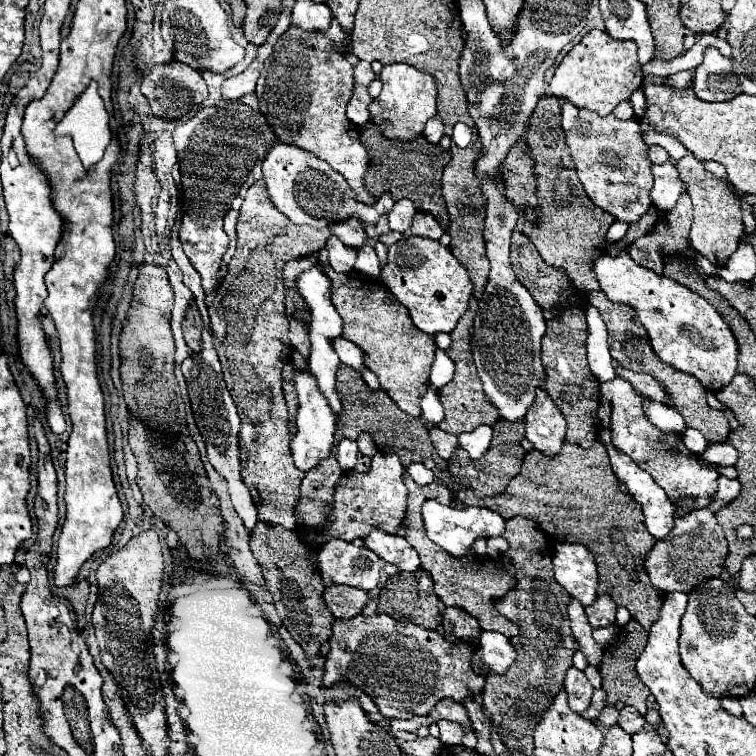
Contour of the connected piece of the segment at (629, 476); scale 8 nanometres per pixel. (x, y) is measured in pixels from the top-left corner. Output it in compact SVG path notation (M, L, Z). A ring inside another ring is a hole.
M602 429L602 431L600 431L600 441L602 441L602 445L606 447L606 451L608 451L608 455L610 455L610 465L612 465L614 475L618 477L618 481L622 481L622 483L626 485L626 489L630 491L630 495L642 505L642 509L644 509L644 523L646 523L646 529L650 531L650 535L652 535L654 539L666 537L666 535L670 533L670 529L674 527L674 517L676 517L676 513L674 513L674 505L672 505L672 501L666 497L664 489L650 477L650 473L646 473L644 469L640 469L626 453L622 453L622 451L618 451L618 449L614 447L614 443L612 443L612 431L610 431L610 429Z

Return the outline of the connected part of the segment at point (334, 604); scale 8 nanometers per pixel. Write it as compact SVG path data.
M332 583L330 587L324 589L324 601L336 619L350 619L358 615L364 609L366 599L368 599L368 593L356 587Z

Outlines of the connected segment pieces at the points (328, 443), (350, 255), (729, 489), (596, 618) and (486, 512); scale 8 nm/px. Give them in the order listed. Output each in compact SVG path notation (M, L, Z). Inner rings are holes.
M294 351L292 353L292 363L296 365L296 391L298 391L298 415L296 415L296 433L292 437L290 449L292 449L292 457L294 463L300 471L310 471L314 467L318 467L324 459L328 459L332 455L332 443L334 443L334 431L336 431L336 417L332 413L332 409L326 405L326 399L318 393L318 387L314 385L314 377L310 377L310 373L302 373L300 369L306 369L306 361Z
M330 237L326 243L326 251L328 251L328 263L334 271L338 273L348 273L354 269L354 261L356 261L356 251L346 247L338 237Z
M718 477L718 489L716 493L710 497L708 509L712 513L718 513L720 509L724 509L730 501L734 501L734 497L738 497L740 493L740 483L736 479L728 479L728 477Z
M602 593L600 597L596 597L596 601L592 605L586 607L586 615L592 627L606 627L610 623L614 623L616 617L616 603L610 601L608 593Z
M434 499L424 501L422 505L422 519L424 519L424 529L436 545L442 545L444 551L448 551L454 557L464 557L468 551L472 551L472 543L476 539L488 539L488 537L500 537L504 533L506 519L486 507L464 507L456 509L452 505L440 505Z

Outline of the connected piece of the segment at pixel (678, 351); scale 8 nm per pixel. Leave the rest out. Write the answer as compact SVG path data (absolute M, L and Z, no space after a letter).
M626 249L616 257L598 257L594 261L594 271L600 289L610 301L636 311L634 321L646 329L654 353L666 365L694 375L706 389L714 393L732 381L736 375L738 345L730 327L704 297L692 293L670 277L656 275L654 271L640 267L632 261Z

